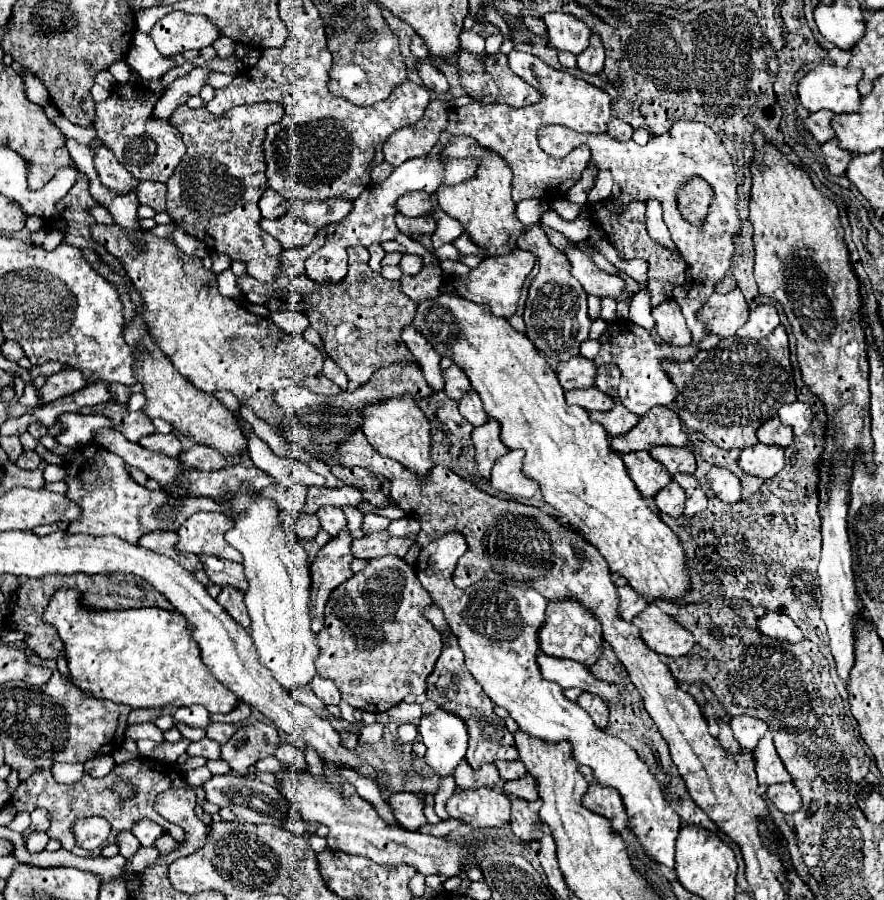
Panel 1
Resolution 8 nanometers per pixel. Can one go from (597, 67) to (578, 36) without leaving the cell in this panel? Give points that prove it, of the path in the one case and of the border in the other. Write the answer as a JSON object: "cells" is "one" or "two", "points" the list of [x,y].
{"cells":"two","points":[[576,56],[579,55],[579,53],[582,53],[589,46],[589,39],[592,32]]}

